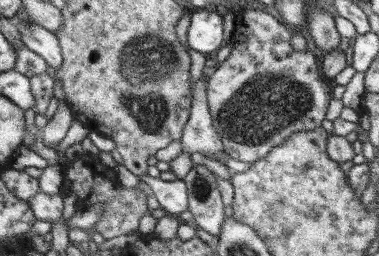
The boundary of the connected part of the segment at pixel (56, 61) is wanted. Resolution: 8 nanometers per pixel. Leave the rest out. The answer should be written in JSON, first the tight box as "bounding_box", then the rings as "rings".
{"bounding_box":[17,23,63,68],"rings":[[[17,23],[24,44],[46,60],[49,66],[59,68],[63,63],[61,46],[55,33],[32,23]]]}

